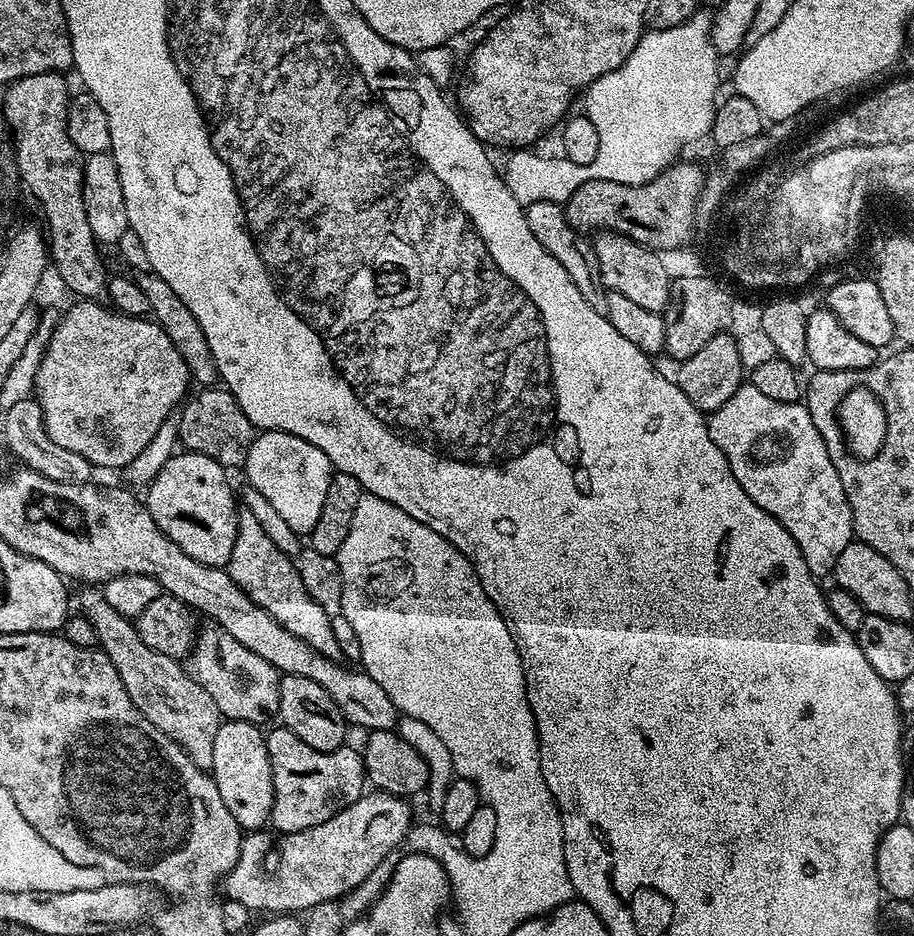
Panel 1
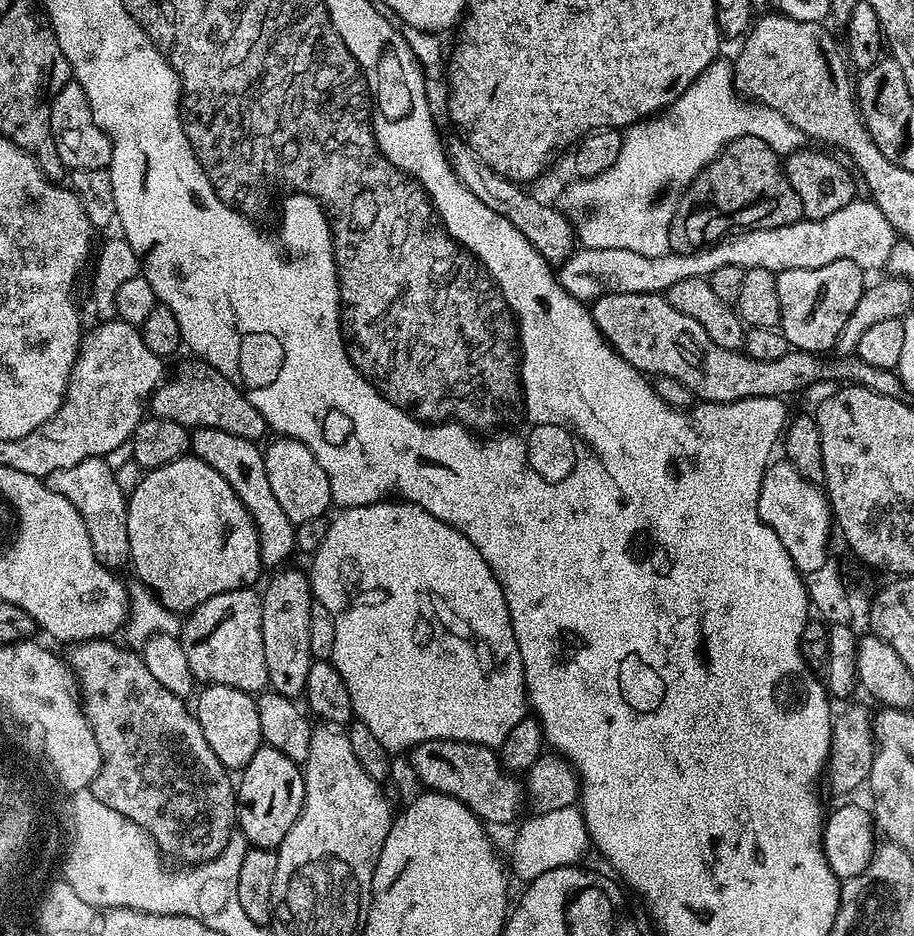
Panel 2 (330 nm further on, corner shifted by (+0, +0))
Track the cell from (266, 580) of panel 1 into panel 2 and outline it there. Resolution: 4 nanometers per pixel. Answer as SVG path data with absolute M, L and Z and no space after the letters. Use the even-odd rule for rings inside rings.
M197 428L191 433L191 455L202 462L214 466L226 482L230 482L230 490L238 494L238 498L250 515L258 530L260 542L260 563L265 569L276 570L287 565L296 549L296 525L286 518L286 510L278 498L274 498L274 489L270 487L270 478L266 478L266 462L261 445L254 440L247 440L238 434L226 434L226 430L213 428Z

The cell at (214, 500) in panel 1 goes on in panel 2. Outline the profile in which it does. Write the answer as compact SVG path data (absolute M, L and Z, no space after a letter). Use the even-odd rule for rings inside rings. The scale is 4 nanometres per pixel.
M189 454L166 466L145 471L127 501L126 530L130 534L131 571L136 571L135 579L151 588L172 612L193 612L199 604L214 598L214 594L251 588L257 583L255 580L262 573L258 530L238 494L230 490L230 482L226 482L214 466Z

